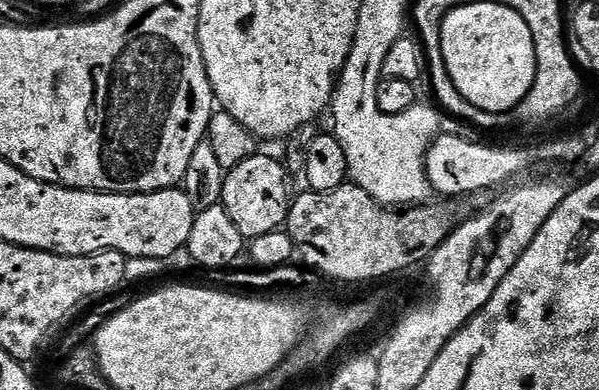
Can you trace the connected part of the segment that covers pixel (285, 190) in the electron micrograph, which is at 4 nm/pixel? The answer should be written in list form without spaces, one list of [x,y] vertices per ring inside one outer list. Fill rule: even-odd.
[[[256,154],[245,158],[241,166],[233,166],[225,175],[222,206],[241,230],[244,241],[250,242],[261,234],[283,228],[287,222],[287,211],[291,209],[293,191],[287,181],[288,169],[282,159]]]

